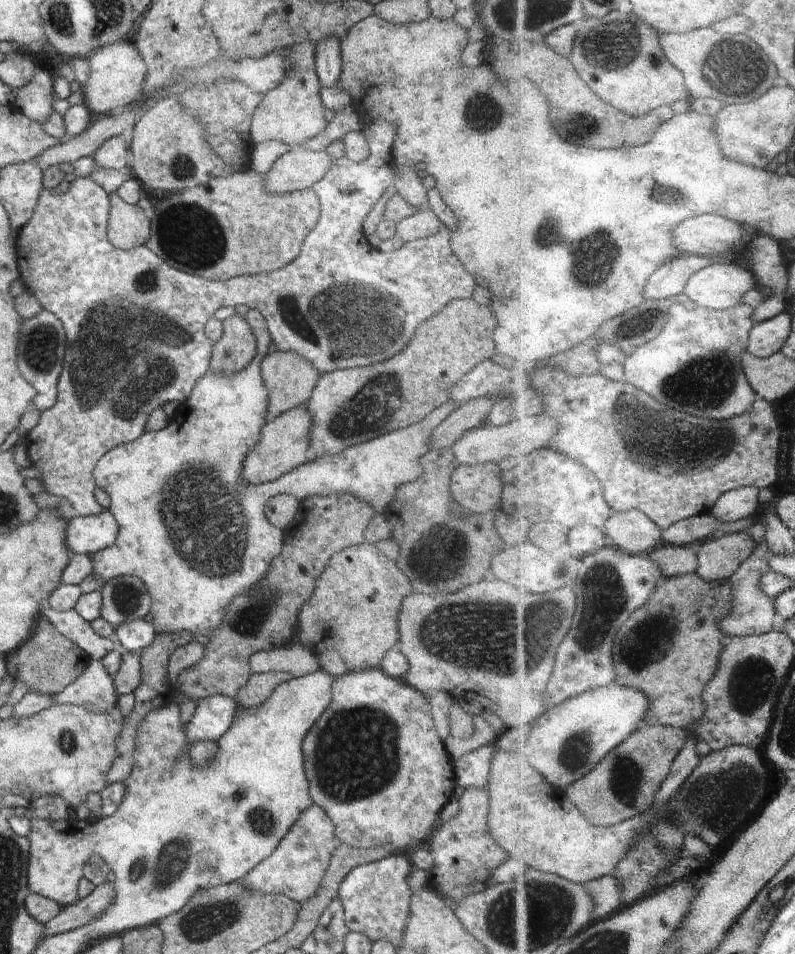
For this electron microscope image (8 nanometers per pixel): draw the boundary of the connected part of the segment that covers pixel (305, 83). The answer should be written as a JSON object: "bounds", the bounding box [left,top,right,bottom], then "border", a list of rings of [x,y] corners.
{"bounds":[249,43,328,148],"border":[[[300,43],[284,51],[289,60],[286,78],[280,86],[263,96],[251,118],[249,133],[254,144],[280,141],[294,148],[301,148],[308,139],[320,134],[328,124],[319,95],[321,82],[315,69],[315,43]]]}

